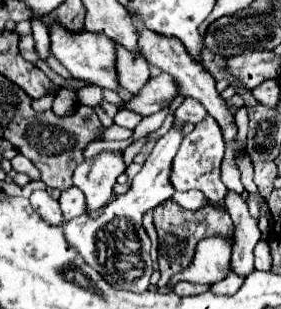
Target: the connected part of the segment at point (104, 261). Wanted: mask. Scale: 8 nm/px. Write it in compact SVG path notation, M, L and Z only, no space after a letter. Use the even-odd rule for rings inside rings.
M175 119L169 133L157 141L157 145L155 145L153 153L147 157L143 169L131 181L129 193L115 197L105 209L99 211L99 215L83 213L81 217L75 217L71 223L67 223L65 237L67 237L69 245L73 249L77 249L79 255L95 271L99 271L105 277L105 281L111 283L113 287L137 291L137 293L143 293L149 287L149 277L153 271L151 257L149 257L151 241L143 229L141 219L147 209L155 209L163 201L171 199L171 195L175 193L167 175L171 173L171 159L177 155L177 149L183 139L183 131L181 131L183 125L185 123L181 119ZM135 269L141 269L141 273L137 273Z

